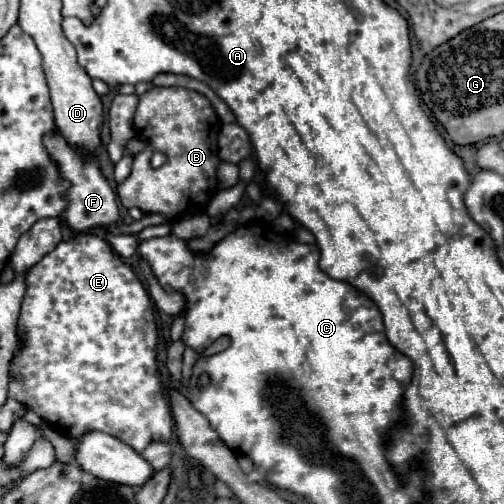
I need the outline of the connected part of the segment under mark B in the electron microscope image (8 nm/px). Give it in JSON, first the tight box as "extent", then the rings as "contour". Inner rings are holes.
{"extent":[118,88,220,220],"contour":[[[152,88],[140,96],[134,114],[136,136],[146,148],[134,156],[130,176],[118,186],[122,206],[136,206],[144,214],[162,214],[166,220],[180,220],[190,214],[206,212],[208,202],[218,190],[216,168],[218,158],[218,132],[220,118],[216,116],[210,100],[188,88]],[[154,152],[164,152],[168,160],[154,170],[150,158]]]}

